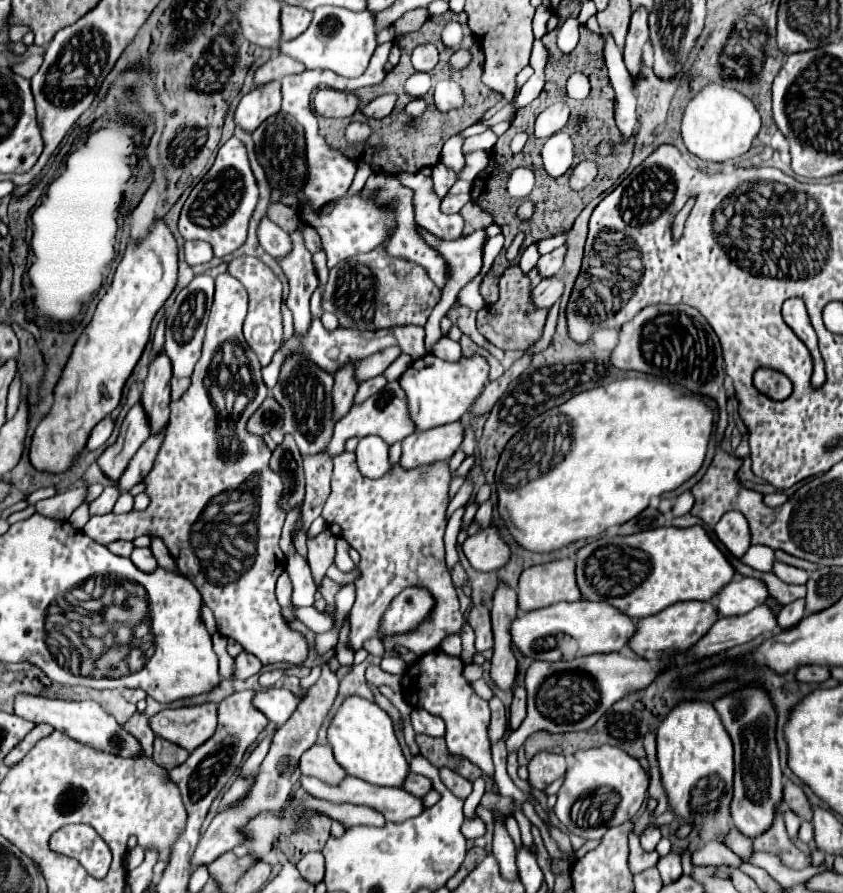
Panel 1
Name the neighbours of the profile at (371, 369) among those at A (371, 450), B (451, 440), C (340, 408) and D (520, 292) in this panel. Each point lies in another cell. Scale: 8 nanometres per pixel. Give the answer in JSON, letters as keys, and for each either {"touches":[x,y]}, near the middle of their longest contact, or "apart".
{"A":"apart","B":"apart","C":{"touches":[354,372]},"D":"apart"}

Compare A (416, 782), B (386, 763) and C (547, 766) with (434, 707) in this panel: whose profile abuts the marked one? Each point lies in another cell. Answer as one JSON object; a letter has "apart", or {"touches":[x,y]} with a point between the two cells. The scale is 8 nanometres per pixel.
{"A":"apart","B":"apart","C":"apart"}

